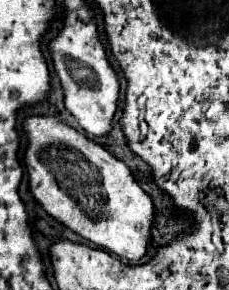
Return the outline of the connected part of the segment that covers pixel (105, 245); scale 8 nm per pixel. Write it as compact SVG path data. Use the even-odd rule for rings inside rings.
M33 115L25 121L23 129L29 137L25 151L29 187L41 207L73 233L125 261L145 257L151 243L155 205L151 195L139 187L129 167L55 117Z

